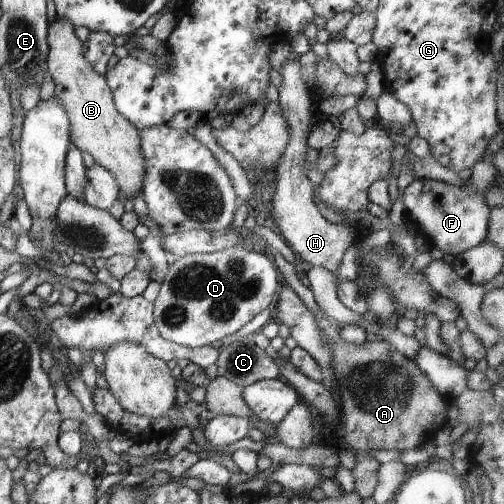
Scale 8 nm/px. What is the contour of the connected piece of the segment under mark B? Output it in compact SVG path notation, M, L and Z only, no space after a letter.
M58 16L48 25L46 71L55 84L54 96L67 112L71 143L82 152L91 154L96 163L116 177L119 189L128 198L134 198L137 193L141 193L146 173L139 129L116 110L107 80L86 60L83 42L76 37L74 30L75 26L68 19Z

